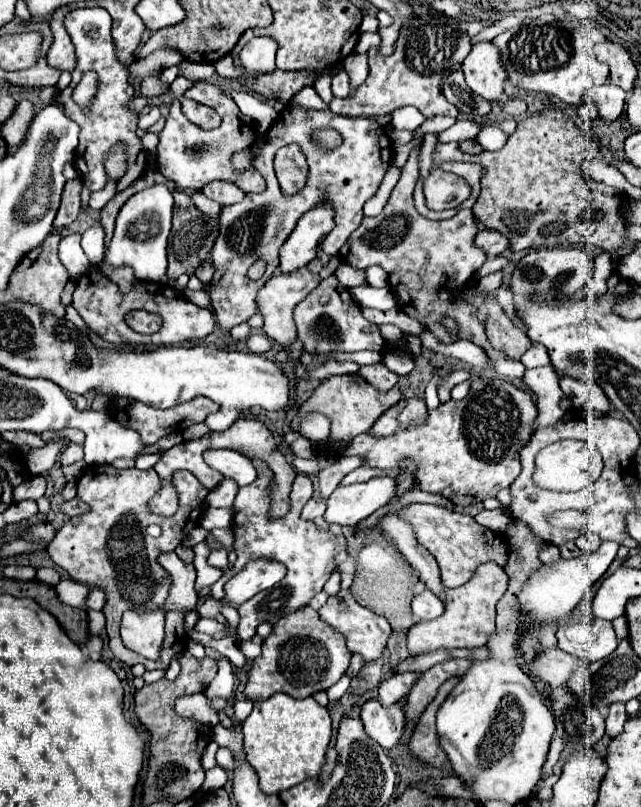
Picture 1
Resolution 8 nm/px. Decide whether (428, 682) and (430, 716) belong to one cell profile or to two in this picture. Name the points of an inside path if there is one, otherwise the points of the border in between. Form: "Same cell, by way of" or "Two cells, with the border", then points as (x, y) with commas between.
Two cells, with the border (414, 727), (420, 716), (426, 711), (428, 704), (434, 700), (440, 686), (450, 678), (459, 677)

